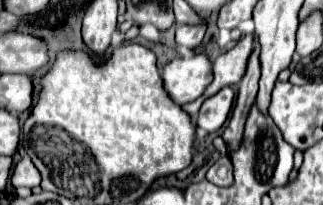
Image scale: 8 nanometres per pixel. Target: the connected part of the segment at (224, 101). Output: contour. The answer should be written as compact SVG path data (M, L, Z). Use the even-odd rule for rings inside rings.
M230 86L222 88L218 94L204 100L198 112L198 128L206 132L216 132L228 120L232 104L234 104L234 90Z

